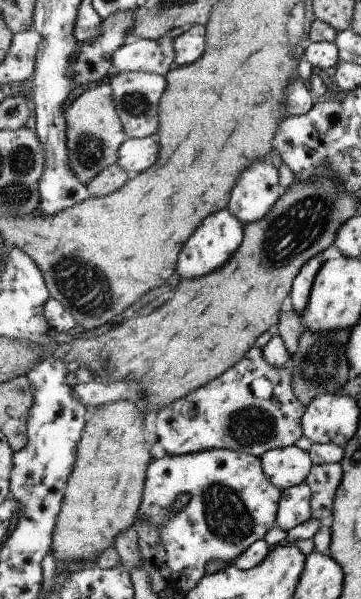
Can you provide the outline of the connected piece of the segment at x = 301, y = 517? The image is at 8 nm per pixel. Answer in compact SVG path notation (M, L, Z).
M303 481L300 485L291 486L283 491L279 502L276 524L283 530L291 530L303 524L312 516L311 487Z

